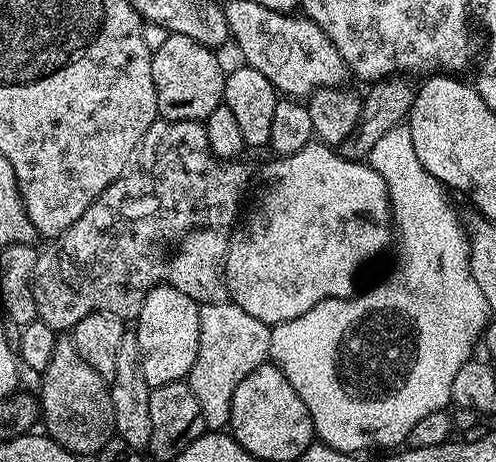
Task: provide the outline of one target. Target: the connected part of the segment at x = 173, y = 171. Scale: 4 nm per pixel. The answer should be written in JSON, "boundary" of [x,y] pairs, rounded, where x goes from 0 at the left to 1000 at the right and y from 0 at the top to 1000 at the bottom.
{"boundary":[[[317,260],[294,294],[286,294],[282,318],[266,335],[248,381],[216,403],[133,502],[103,517],[97,535],[75,548],[65,600],[75,690],[101,701],[115,719],[143,716],[157,693],[190,675],[222,675],[252,693],[274,690],[298,634],[333,608],[337,524],[353,526],[359,511],[405,494],[466,491],[486,461],[484,435],[498,403],[498,355],[492,346],[438,342],[423,320],[423,303],[415,303],[409,264]]]}

